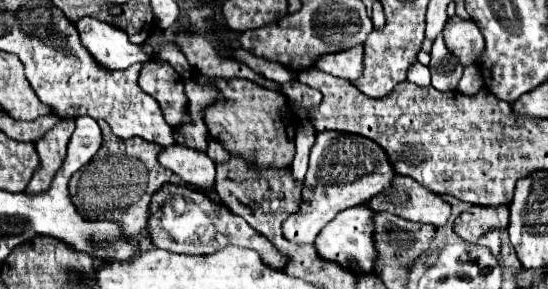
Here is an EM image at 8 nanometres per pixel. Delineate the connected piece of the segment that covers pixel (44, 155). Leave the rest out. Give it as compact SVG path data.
M63 119L51 133L41 137L35 147L39 153L39 167L33 173L25 193L45 193L47 187L51 187L57 171L61 169L65 155L67 155L67 141L75 129L75 121Z

